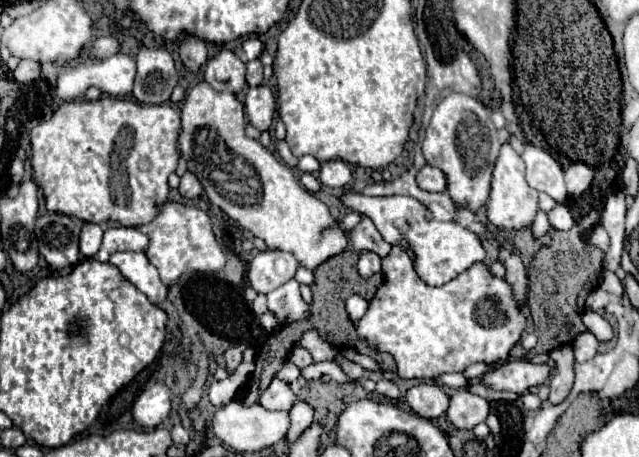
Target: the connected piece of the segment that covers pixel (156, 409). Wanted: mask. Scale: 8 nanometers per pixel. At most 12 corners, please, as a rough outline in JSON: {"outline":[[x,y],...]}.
{"outline":[[158,382],[136,398],[132,418],[156,428],[168,418],[170,392]]}

